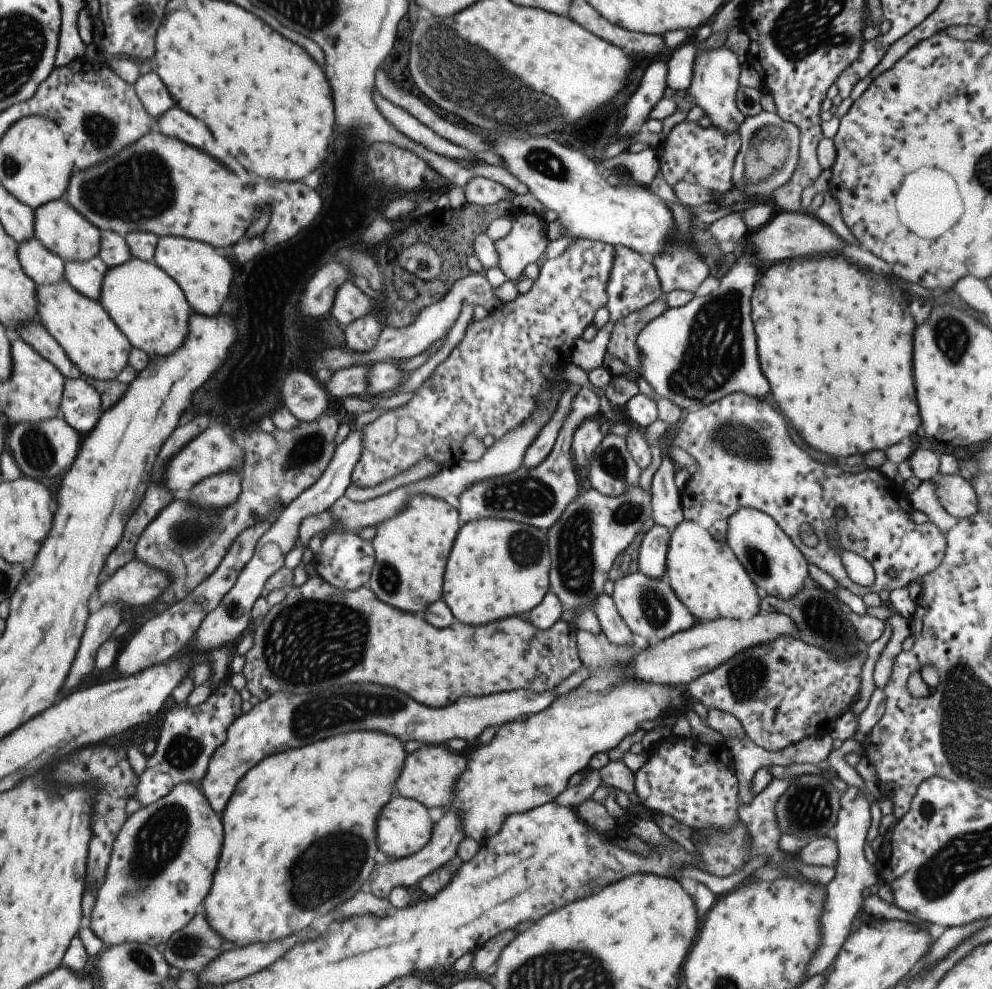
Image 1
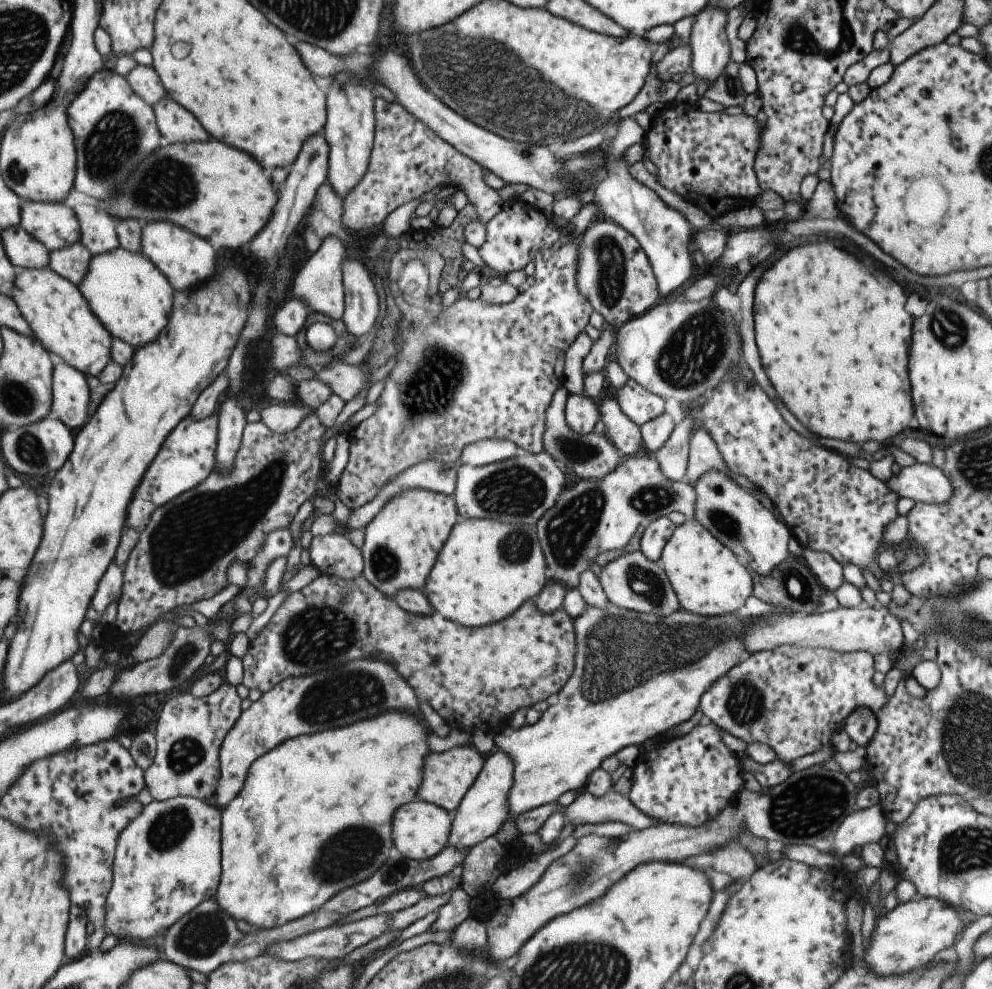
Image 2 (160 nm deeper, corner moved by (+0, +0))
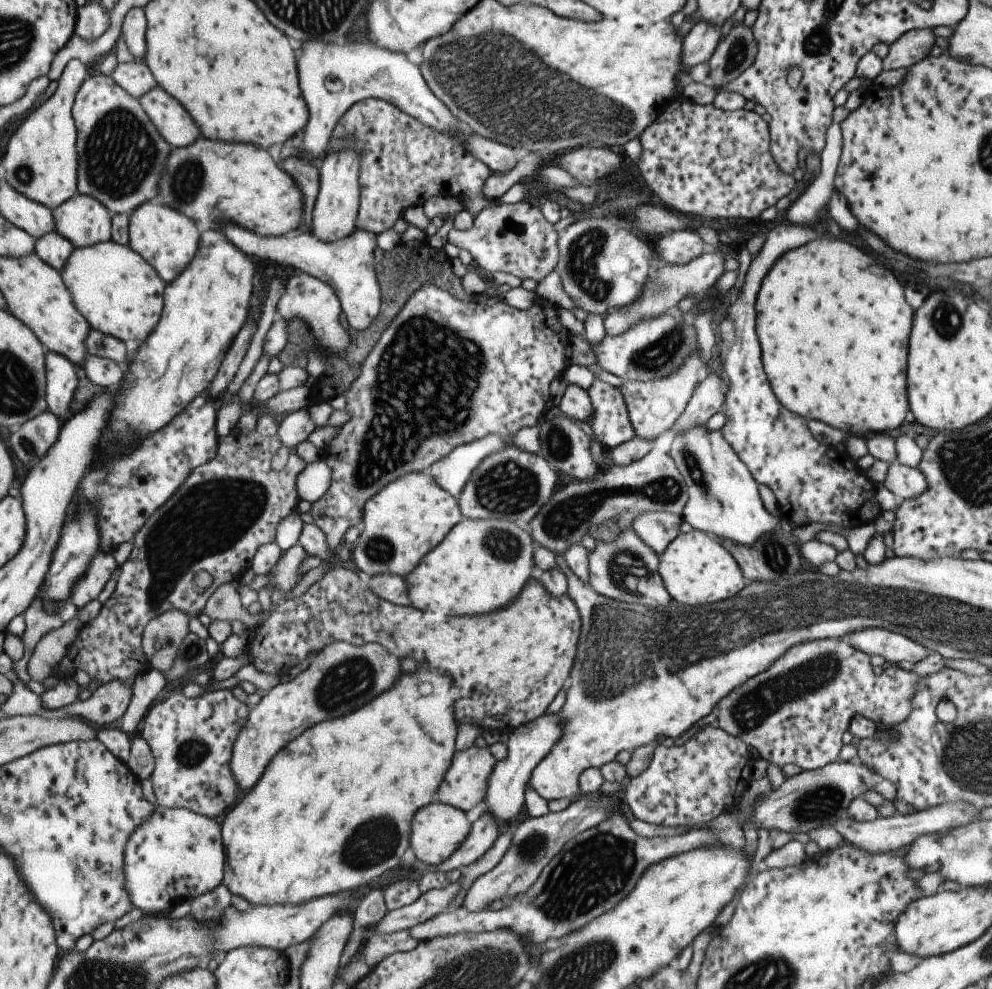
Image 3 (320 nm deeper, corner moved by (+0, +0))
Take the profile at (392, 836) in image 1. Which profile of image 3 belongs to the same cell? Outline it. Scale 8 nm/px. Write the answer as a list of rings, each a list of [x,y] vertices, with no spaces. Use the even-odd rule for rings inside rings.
[[[443,803],[425,805],[414,814],[411,821],[409,844],[417,860],[431,867],[440,865],[453,854],[465,840],[470,832],[471,823],[465,817],[465,813],[454,806]]]

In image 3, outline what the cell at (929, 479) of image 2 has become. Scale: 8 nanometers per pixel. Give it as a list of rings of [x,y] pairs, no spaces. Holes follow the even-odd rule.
[[[897,461],[888,464],[882,484],[897,500],[917,496],[926,487],[925,479],[920,471],[906,467]]]

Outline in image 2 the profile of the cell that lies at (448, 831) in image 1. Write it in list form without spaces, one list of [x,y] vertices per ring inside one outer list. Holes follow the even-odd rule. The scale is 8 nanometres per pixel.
[[[496,747],[493,752],[484,756],[479,774],[457,805],[455,818],[451,821],[447,845],[460,851],[497,834],[508,819],[507,795],[513,781],[514,762],[507,753]]]

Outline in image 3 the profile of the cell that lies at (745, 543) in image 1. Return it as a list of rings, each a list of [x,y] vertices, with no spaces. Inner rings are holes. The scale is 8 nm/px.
[[[701,423],[671,434],[668,453],[684,478],[688,494],[680,514],[683,523],[698,531],[713,532],[715,538],[745,546],[758,542],[760,534],[779,527],[779,517],[771,516],[764,509],[758,484],[720,430],[708,429],[705,423]]]

